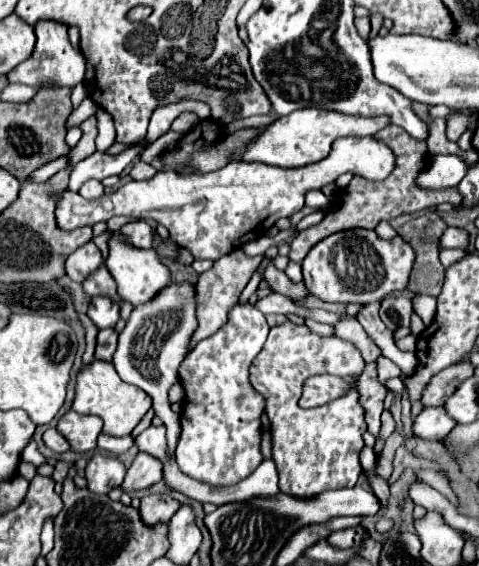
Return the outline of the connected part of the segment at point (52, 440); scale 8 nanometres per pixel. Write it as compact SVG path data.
M48 428L48 430L44 432L44 442L46 442L46 446L48 446L50 450L54 450L54 452L58 452L58 454L70 450L68 440L66 440L56 428Z

